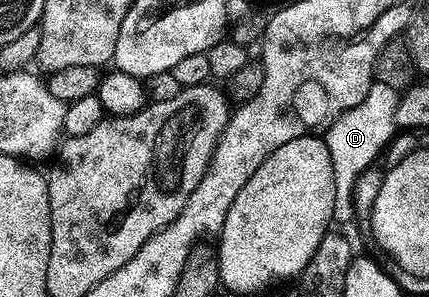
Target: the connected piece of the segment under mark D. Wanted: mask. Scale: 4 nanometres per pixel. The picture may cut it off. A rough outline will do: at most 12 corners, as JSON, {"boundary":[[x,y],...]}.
{"boundary":[[373,82],[323,138],[334,220],[354,222],[353,186],[398,130],[399,93]]}

